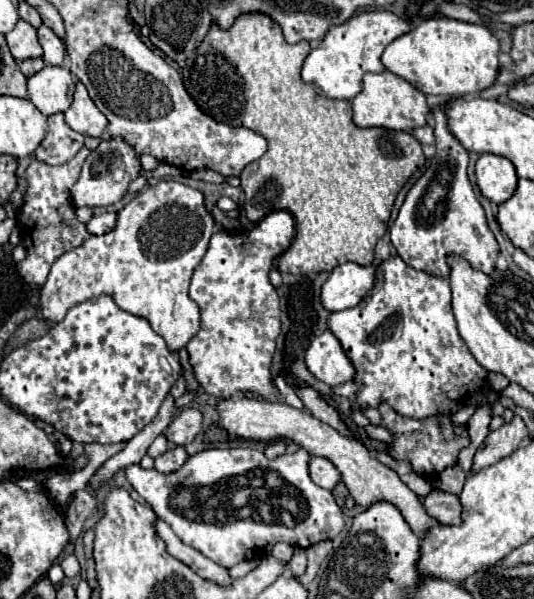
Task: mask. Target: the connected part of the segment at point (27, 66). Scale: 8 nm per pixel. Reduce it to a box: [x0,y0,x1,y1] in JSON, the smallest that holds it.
[19,59,45,77]

